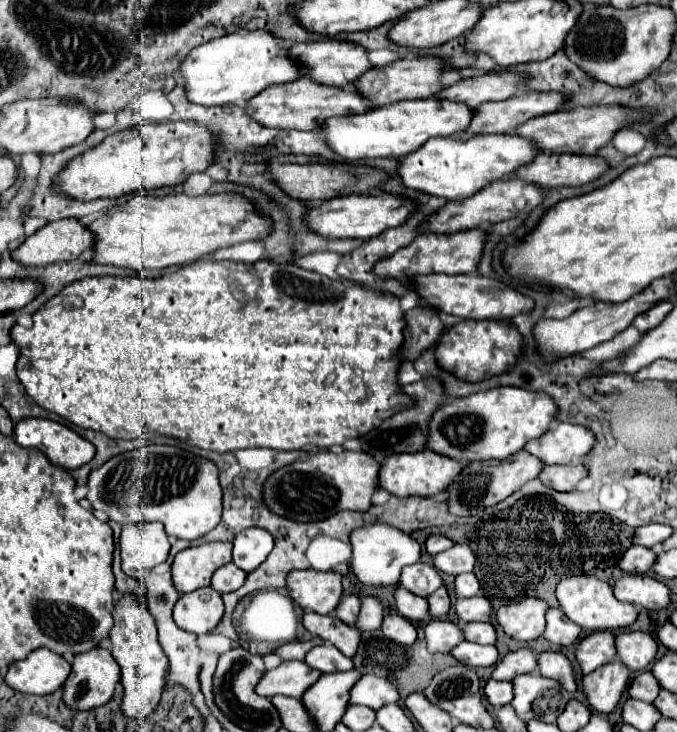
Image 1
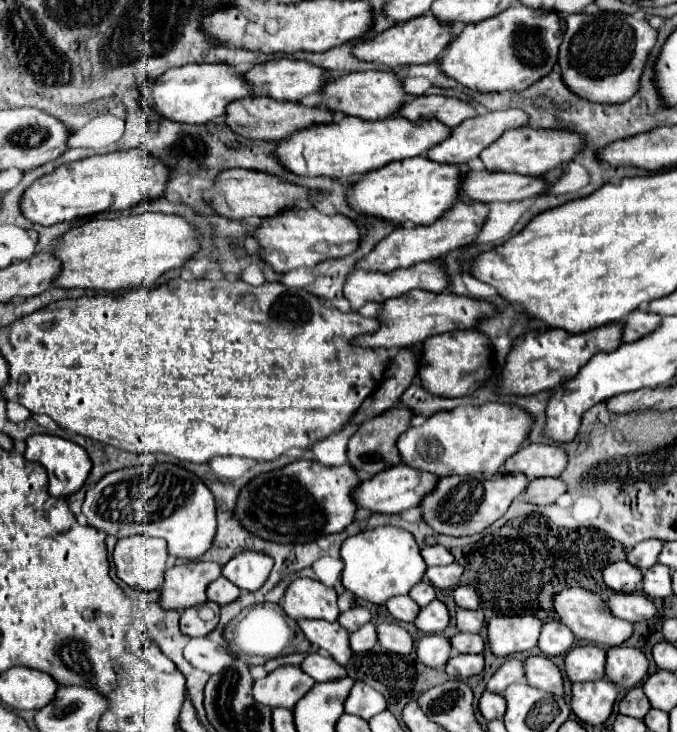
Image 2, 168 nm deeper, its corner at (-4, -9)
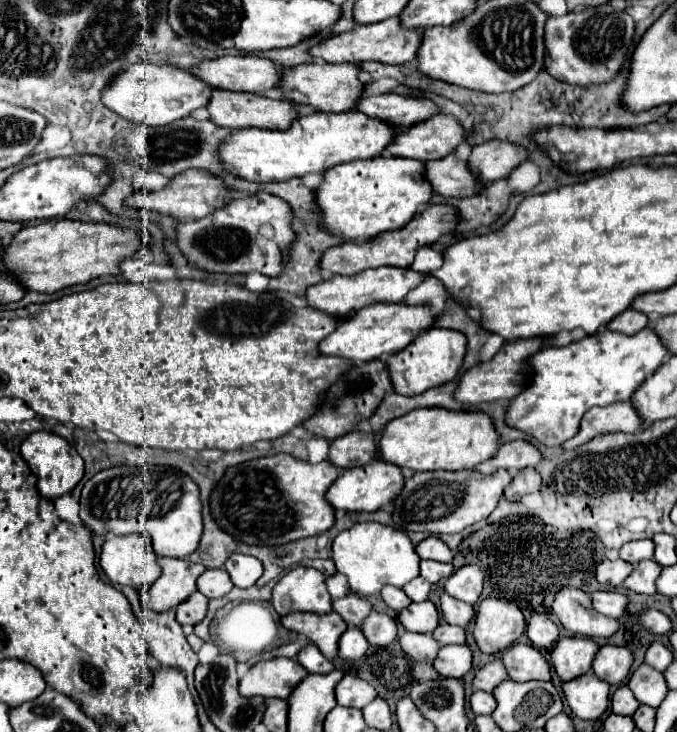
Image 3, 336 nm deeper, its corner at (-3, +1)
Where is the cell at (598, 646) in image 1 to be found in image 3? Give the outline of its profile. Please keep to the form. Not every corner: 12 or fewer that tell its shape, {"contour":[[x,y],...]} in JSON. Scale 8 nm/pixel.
{"contour":[[559,638],[551,662],[563,682],[591,670],[599,644]]}

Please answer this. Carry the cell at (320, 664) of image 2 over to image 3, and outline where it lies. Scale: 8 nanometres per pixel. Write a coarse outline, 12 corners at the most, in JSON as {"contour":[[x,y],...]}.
{"contour":[[307,644],[297,654],[299,664],[313,674],[335,670],[315,644]]}

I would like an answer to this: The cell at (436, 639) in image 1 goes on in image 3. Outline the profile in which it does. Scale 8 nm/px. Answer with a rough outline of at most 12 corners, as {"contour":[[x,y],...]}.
{"contour":[[403,632],[407,656],[431,664],[439,642],[431,634]]}

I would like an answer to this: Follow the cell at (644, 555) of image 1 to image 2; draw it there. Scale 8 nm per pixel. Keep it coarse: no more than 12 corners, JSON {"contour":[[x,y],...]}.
{"contour":[[628,562],[604,570],[604,584],[614,592],[636,592],[640,570]]}

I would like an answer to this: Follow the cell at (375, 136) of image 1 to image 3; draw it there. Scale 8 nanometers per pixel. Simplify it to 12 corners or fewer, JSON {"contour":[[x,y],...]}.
{"contour":[[359,110],[245,128],[227,170],[277,182],[385,152],[399,128]]}

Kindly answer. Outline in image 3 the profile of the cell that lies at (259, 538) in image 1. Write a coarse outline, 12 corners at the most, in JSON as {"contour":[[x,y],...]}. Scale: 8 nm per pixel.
{"contour":[[235,552],[225,562],[235,586],[249,588],[261,578],[255,556]]}

